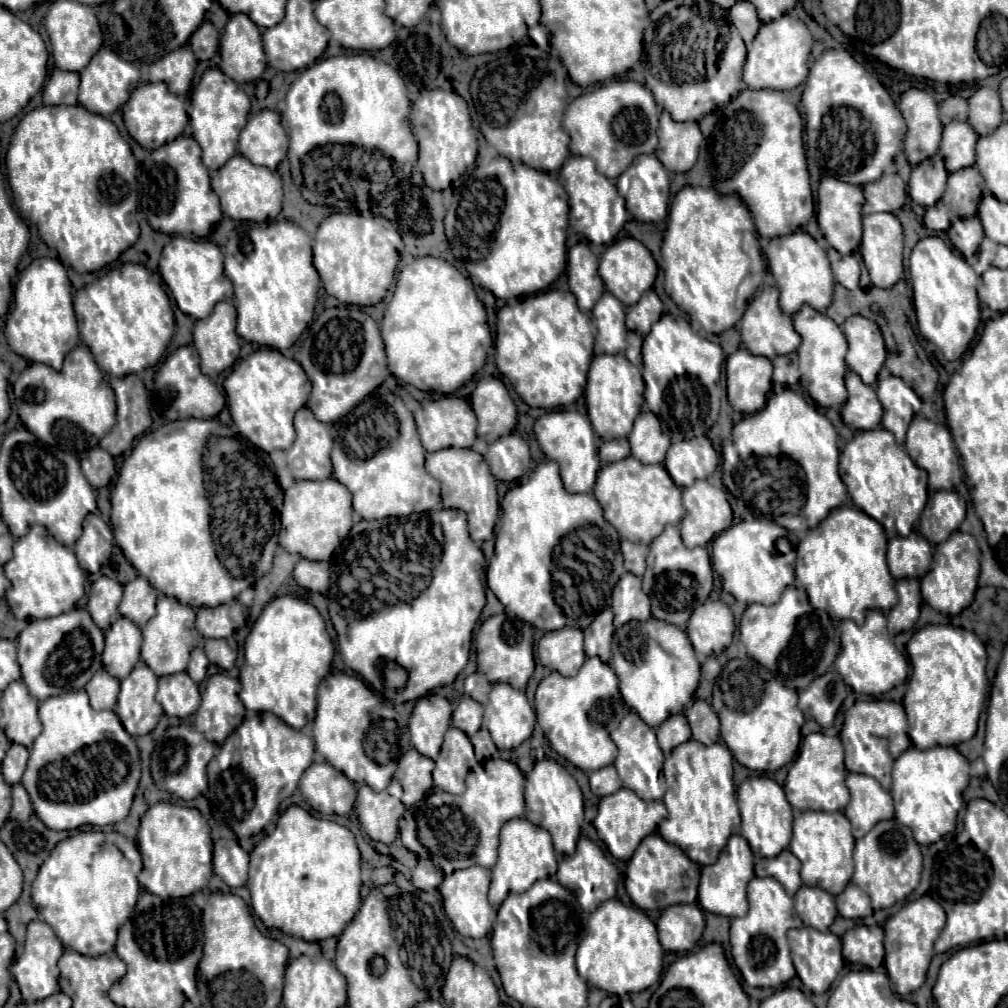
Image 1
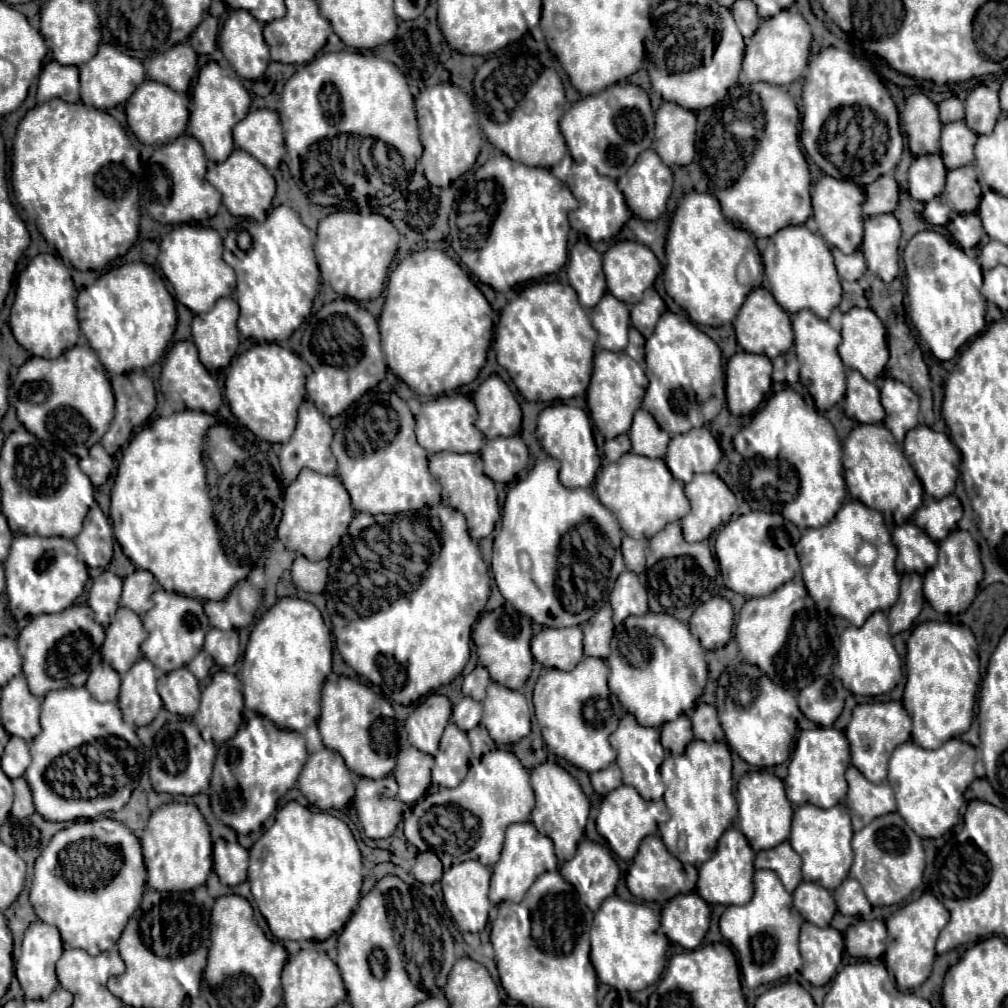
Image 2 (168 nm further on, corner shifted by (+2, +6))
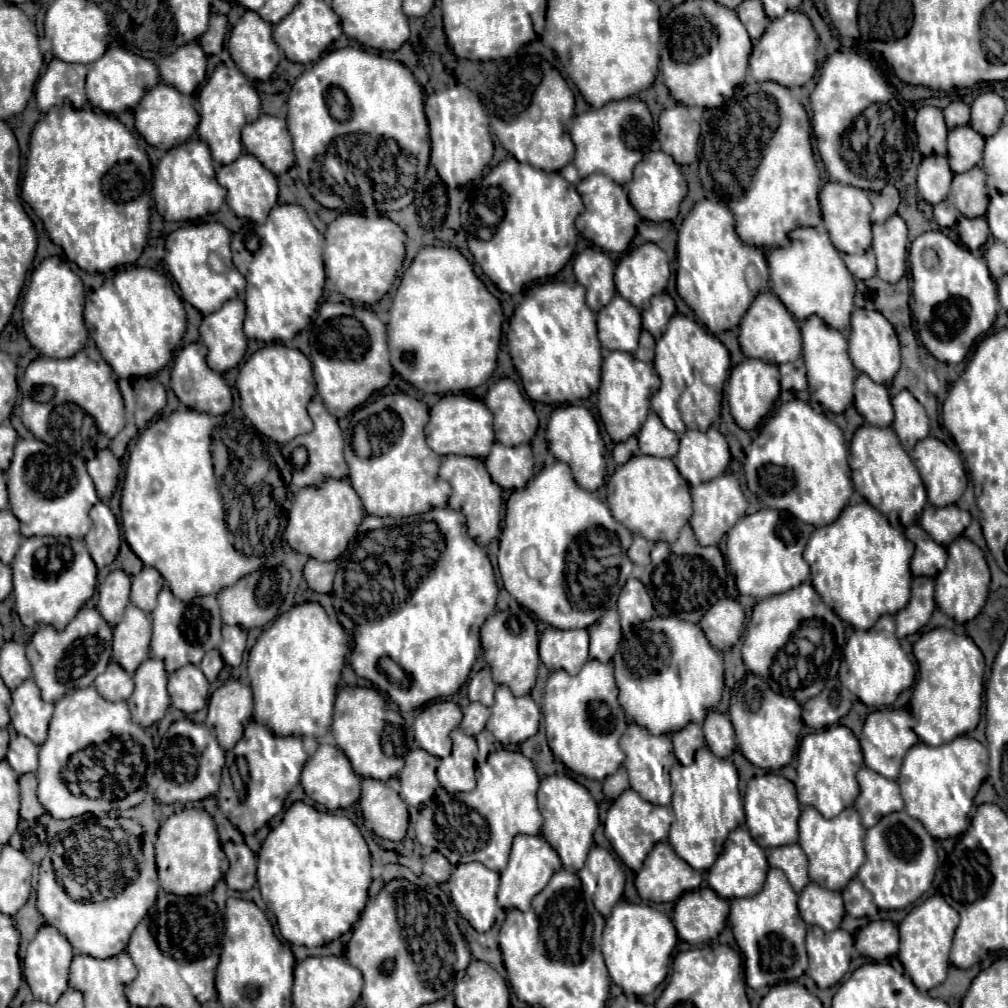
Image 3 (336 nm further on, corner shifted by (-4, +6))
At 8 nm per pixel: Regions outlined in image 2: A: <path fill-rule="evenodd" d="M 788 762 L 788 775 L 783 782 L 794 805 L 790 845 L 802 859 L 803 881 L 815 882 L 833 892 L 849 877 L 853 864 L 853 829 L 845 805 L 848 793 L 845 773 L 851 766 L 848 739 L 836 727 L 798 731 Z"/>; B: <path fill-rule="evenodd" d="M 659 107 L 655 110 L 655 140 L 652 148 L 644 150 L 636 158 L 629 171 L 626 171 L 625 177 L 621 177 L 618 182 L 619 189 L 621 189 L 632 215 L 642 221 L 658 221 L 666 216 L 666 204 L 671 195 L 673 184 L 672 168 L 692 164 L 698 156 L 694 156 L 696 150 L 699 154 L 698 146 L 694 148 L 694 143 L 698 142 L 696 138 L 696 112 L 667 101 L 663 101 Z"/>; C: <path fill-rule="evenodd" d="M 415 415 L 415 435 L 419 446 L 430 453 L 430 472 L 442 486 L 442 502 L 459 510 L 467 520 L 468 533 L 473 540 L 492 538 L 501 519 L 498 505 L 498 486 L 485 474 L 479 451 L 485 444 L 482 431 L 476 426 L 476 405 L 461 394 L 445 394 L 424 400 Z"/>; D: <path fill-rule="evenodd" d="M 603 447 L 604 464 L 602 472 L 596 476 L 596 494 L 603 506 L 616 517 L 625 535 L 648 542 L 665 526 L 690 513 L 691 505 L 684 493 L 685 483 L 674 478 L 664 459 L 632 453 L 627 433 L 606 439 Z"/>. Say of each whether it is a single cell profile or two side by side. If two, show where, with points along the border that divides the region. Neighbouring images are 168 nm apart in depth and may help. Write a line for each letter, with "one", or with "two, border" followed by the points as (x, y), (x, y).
A: two, border (844, 803), (836, 803), (830, 807), (819, 807), (807, 802), (794, 806)
B: two, border (652, 147), (657, 155), (671, 168)
C: two, border (430, 453), (443, 450), (478, 453)
D: two, border (631, 451), (626, 451), (615, 461), (604, 462)

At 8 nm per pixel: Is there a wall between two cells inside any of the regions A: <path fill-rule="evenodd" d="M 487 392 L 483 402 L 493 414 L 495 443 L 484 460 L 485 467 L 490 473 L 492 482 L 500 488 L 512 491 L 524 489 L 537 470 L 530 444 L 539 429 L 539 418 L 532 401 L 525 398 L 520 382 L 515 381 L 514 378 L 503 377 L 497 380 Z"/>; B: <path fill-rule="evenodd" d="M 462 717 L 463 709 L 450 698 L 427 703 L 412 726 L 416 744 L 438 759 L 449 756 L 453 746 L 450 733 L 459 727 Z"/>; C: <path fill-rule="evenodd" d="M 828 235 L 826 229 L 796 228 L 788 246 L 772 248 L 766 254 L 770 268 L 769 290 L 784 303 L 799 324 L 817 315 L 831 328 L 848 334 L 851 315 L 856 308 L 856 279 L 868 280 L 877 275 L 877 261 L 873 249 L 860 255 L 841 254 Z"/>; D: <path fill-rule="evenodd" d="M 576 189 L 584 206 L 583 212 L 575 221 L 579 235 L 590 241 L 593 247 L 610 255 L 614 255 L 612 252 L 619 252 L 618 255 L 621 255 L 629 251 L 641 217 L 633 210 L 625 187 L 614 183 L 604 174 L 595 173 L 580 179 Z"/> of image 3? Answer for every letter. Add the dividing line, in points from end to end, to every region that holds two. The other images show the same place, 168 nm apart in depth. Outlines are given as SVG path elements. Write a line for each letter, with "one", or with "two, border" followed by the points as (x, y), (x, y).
A: two, border (495, 441), (497, 440), (503, 445), (516, 445), (520, 442), (529, 444)
B: one
C: two, border (842, 254), (843, 264), (855, 279)
D: one

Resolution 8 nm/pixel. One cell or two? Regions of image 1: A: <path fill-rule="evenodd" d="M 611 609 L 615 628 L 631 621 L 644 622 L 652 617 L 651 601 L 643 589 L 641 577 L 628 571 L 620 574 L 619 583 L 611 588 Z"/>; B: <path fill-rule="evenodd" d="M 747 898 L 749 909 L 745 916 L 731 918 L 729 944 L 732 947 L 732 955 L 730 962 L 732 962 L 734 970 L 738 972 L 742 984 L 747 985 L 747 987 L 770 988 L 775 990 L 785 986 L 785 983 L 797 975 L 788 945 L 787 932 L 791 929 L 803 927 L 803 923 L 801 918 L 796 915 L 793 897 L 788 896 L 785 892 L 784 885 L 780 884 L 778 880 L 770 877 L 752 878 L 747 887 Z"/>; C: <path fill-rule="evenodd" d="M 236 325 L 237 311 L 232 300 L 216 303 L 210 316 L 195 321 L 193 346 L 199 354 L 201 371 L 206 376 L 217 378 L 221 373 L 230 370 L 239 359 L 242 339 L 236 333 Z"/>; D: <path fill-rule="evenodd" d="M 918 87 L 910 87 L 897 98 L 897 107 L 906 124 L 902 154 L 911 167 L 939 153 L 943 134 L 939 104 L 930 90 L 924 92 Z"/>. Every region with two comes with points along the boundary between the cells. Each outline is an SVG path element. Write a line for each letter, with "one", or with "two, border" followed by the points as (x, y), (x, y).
A: one
B: one
C: one
D: one

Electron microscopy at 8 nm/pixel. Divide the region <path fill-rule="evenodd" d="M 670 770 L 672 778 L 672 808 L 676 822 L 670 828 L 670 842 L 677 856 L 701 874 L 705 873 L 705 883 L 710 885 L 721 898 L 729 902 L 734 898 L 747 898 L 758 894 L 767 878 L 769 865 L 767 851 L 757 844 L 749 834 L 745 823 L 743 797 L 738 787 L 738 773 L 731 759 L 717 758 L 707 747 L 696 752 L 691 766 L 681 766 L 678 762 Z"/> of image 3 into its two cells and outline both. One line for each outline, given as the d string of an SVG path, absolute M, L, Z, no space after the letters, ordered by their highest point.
M701 747L696 752L691 766L681 766L678 762L670 770L672 778L672 808L676 814L676 822L670 828L668 842L670 842L677 856L692 867L693 870L701 874L706 873L709 867L713 866L721 851L724 851L724 845L728 835L745 823L745 808L743 797L740 795L738 787L738 773L731 759L717 758L715 754L707 747Z
M747 827L735 828L726 840L724 851L721 851L713 866L705 873L705 883L710 885L721 898L729 902L734 898L747 898L758 894L767 878L769 865L767 851L757 844L749 834Z

